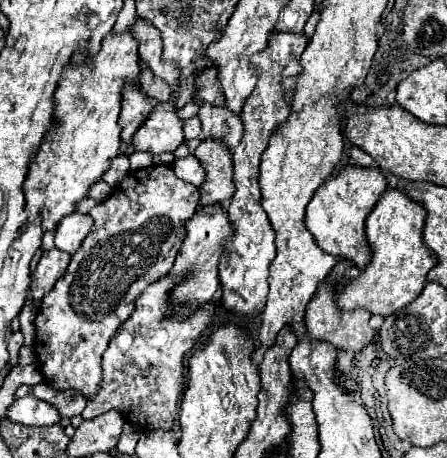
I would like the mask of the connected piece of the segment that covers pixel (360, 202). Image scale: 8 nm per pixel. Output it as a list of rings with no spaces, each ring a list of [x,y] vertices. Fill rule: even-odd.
[[[358,165],[342,167],[336,175],[328,177],[312,195],[306,207],[308,231],[314,235],[316,243],[326,253],[350,259],[358,269],[364,269],[370,259],[366,235],[364,235],[364,221],[386,189],[388,183],[380,169],[368,169]]]

